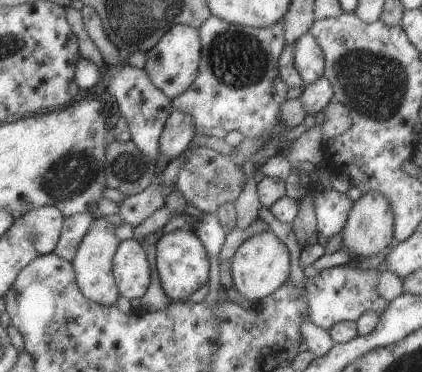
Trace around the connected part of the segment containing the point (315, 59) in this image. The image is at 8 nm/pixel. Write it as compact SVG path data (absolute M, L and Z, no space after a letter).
M310 33L299 36L293 44L293 65L305 82L304 86L321 76L323 64L323 54L316 39Z

